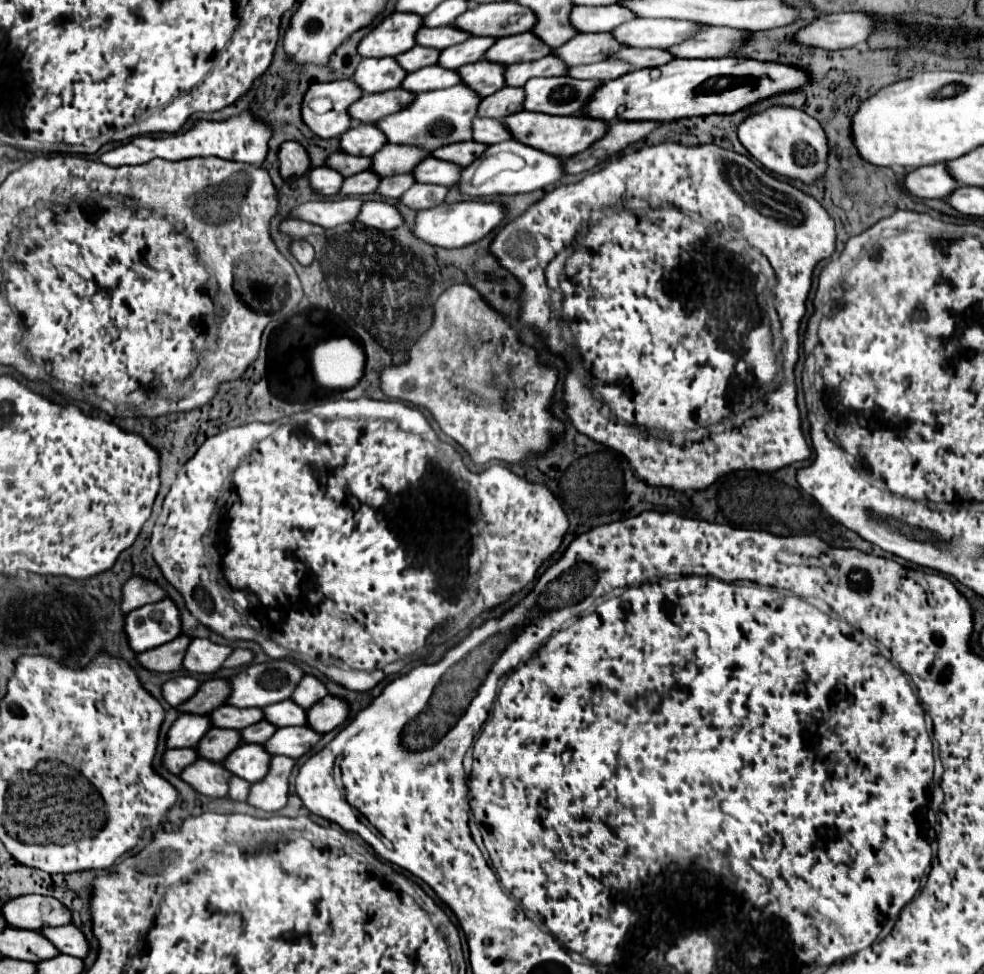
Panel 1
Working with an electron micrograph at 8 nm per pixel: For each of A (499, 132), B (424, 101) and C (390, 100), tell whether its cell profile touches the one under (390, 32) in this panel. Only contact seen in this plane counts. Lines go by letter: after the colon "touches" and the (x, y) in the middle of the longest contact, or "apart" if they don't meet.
A: apart
B: apart
C: apart

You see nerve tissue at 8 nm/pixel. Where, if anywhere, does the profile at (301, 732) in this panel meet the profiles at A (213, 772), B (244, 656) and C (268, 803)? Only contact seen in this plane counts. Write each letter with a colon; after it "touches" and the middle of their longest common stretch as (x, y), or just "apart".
A: apart
B: apart
C: touches (284, 755)

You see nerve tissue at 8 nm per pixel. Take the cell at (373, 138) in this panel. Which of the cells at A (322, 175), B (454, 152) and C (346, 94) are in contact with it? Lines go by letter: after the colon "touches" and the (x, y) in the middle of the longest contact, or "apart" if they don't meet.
A: apart
B: apart
C: touches (347, 130)

